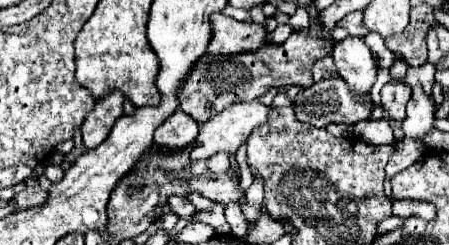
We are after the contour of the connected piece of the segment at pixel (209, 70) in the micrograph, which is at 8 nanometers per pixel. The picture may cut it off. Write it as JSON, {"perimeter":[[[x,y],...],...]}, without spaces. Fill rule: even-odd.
{"perimeter":[[[291,33],[291,37],[283,45],[263,45],[259,53],[241,53],[239,57],[227,57],[223,63],[207,63],[207,57],[195,65],[191,77],[179,91],[181,111],[193,117],[197,123],[209,121],[215,113],[221,113],[231,103],[253,101],[267,93],[271,87],[299,85],[311,87],[311,65],[317,59],[331,55],[335,41],[331,37],[311,37],[303,33]],[[229,67],[229,69],[227,69]]]}

